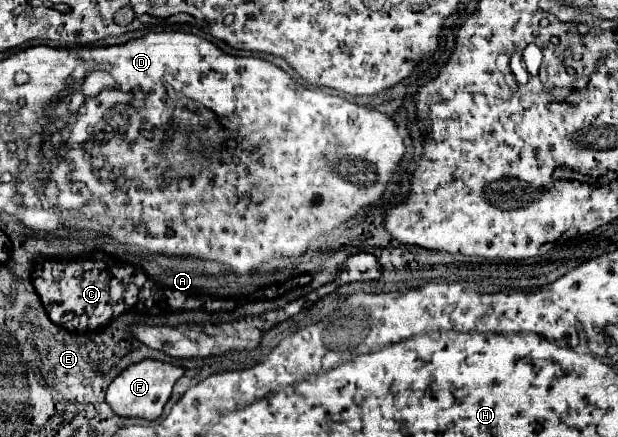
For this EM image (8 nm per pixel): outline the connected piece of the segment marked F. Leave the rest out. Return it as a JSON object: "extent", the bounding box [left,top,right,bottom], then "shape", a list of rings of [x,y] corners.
{"extent":[106,359,184,421],"shape":[[[154,359],[134,363],[128,369],[124,369],[110,383],[108,393],[106,393],[106,403],[120,417],[138,417],[138,419],[146,419],[146,421],[156,421],[162,415],[164,405],[172,395],[174,383],[182,375],[184,375],[184,369],[170,365],[170,363],[162,363],[162,361],[154,361]]]}

